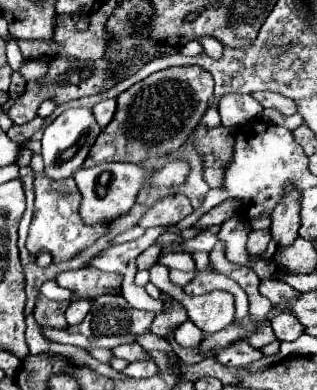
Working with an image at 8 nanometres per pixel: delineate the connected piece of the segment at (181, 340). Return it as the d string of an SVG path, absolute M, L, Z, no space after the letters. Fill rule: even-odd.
M188 320L186 324L182 324L176 332L174 332L174 340L182 346L182 348L192 348L198 346L202 340L202 332Z

